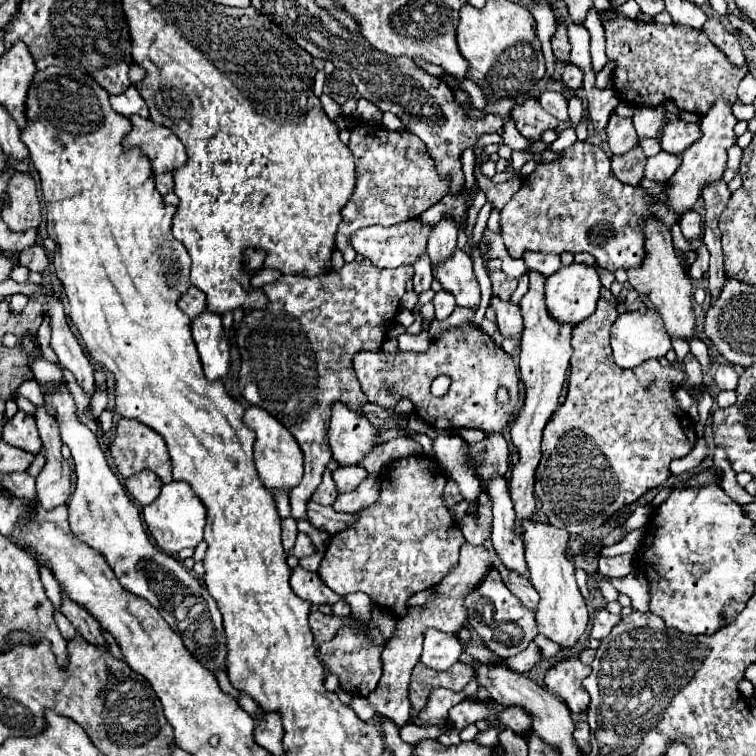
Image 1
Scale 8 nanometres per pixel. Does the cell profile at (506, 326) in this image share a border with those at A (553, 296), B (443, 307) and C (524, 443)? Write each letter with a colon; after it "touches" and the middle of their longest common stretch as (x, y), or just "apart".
A: apart
B: apart
C: touches (522, 319)

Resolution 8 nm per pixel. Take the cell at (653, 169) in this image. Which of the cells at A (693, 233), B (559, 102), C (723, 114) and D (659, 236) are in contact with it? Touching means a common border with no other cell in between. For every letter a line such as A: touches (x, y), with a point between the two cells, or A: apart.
A: apart
B: apart
C: touches (674, 171)
D: apart

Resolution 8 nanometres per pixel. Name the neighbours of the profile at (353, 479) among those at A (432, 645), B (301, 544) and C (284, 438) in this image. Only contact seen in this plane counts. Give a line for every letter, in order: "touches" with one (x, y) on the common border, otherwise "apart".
A: apart
B: apart
C: apart

